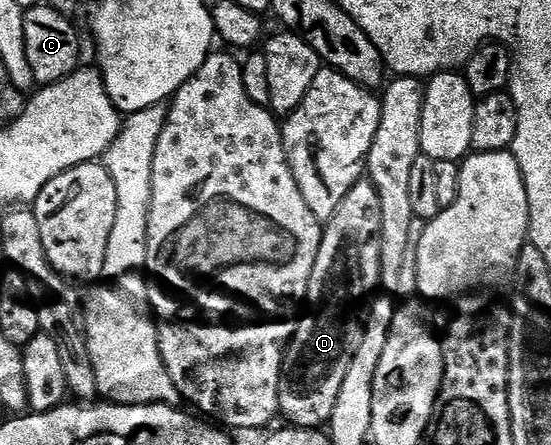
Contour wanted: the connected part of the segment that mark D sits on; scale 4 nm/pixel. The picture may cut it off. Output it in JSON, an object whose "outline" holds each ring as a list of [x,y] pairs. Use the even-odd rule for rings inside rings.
{"outline":[[[362,179],[353,184],[347,195],[343,195],[343,203],[335,207],[335,215],[324,222],[319,255],[315,255],[315,267],[311,271],[309,290],[305,292],[309,310],[306,313],[304,310],[303,316],[298,320],[297,330],[293,332],[293,337],[285,350],[285,359],[281,363],[279,413],[282,418],[285,416],[289,420],[286,422],[290,426],[298,429],[321,429],[328,426],[331,411],[335,411],[335,399],[339,399],[343,379],[347,376],[347,367],[351,367],[351,359],[355,351],[359,351],[359,343],[363,343],[367,298],[376,294],[381,285],[380,246],[379,195],[368,179]]]}

